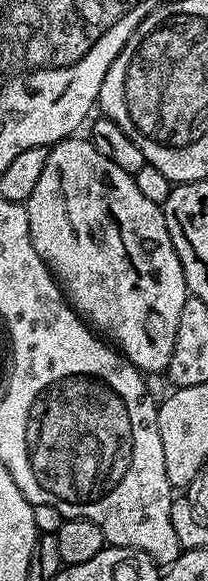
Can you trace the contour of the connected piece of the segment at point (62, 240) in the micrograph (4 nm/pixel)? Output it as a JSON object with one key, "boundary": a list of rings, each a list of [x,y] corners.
{"boundary":[[[78,139],[61,140],[59,144],[53,145],[49,149],[48,162],[44,162],[40,182],[36,182],[36,190],[32,190],[32,194],[24,202],[28,214],[32,246],[36,250],[36,254],[40,254],[46,267],[50,269],[55,281],[64,289],[64,295],[70,307],[95,333],[101,334],[107,341],[112,342],[113,347],[117,348],[130,363],[135,364],[139,372],[143,374],[165,373],[172,358],[172,350],[176,346],[176,330],[180,326],[180,310],[184,310],[184,302],[188,298],[184,270],[180,266],[180,258],[176,254],[176,250],[172,246],[172,238],[168,234],[165,211],[156,202],[148,202],[148,198],[144,198],[144,194],[140,194],[131,173],[120,170],[120,166],[116,166],[116,162],[108,162],[108,158],[104,158],[104,154],[100,154],[100,150],[96,150],[96,146],[92,146],[89,139]]]}

